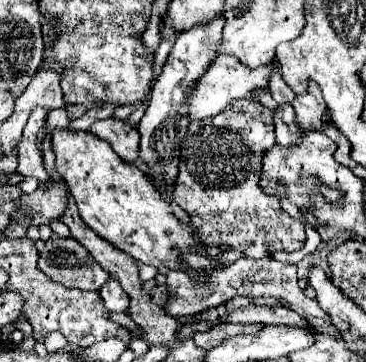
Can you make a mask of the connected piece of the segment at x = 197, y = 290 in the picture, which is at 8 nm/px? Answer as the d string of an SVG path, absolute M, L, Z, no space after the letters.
M272 257L264 259L238 259L236 263L214 271L212 275L198 277L192 281L184 271L168 271L166 273L166 285L168 285L168 295L170 301L166 301L164 309L172 317L182 317L182 315L194 315L206 307L216 307L222 305L224 301L232 297L280 297L288 301L288 307L296 313L300 313L308 323L318 329L318 333L324 333L328 337L340 339L338 329L332 325L330 317L320 309L320 305L314 299L308 299L304 291L298 287L298 267L290 263L280 263Z

